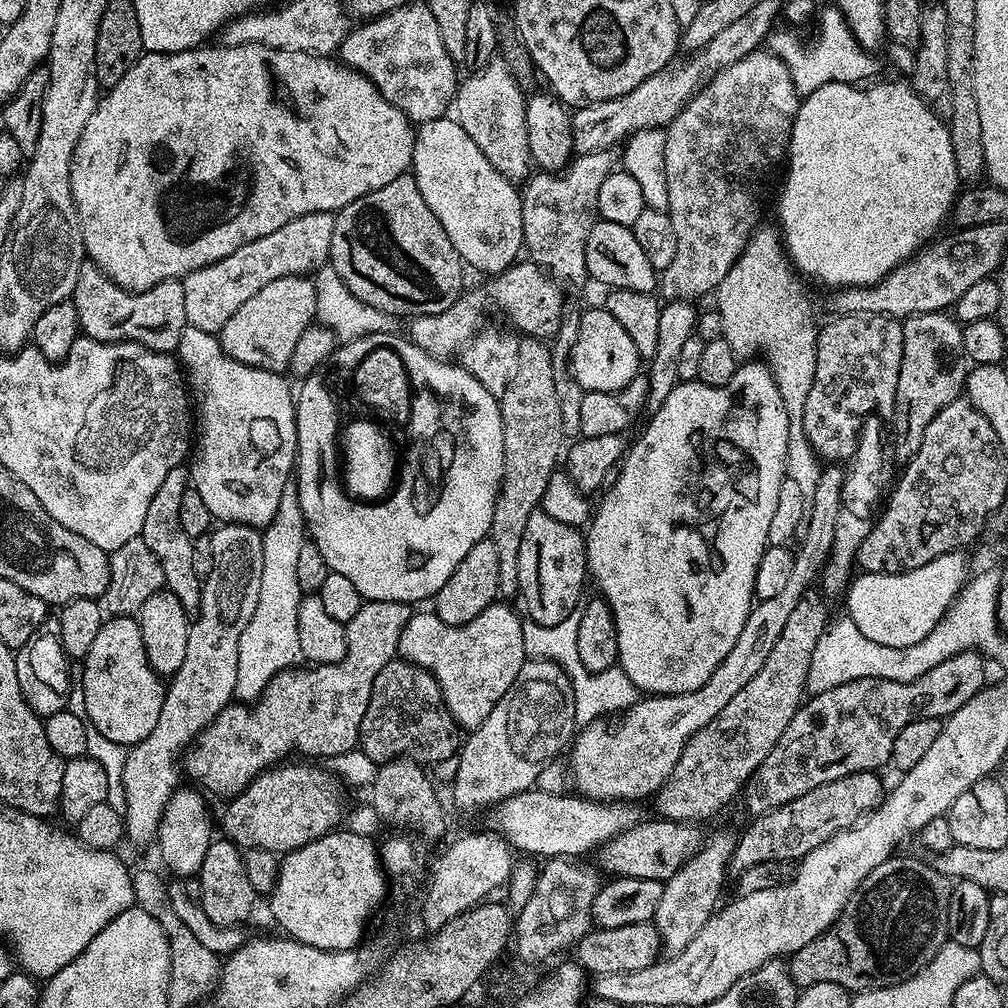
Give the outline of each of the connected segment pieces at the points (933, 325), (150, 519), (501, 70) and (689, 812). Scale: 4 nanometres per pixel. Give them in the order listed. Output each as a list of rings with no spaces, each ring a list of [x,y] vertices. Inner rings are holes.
[[[947,311],[918,314],[903,321],[902,370],[898,370],[894,409],[894,456],[897,461],[907,462],[914,454],[918,454],[918,446],[922,446],[922,434],[926,434],[926,426],[934,422],[938,410],[961,399],[970,371],[970,361],[962,346],[963,333],[960,321]]]
[[[181,466],[170,470],[162,481],[162,486],[154,493],[154,499],[150,501],[150,507],[146,509],[146,522],[142,522],[140,535],[144,537],[146,546],[150,546],[154,558],[162,562],[162,574],[164,575],[164,588],[182,602],[182,610],[190,618],[195,618],[200,612],[200,589],[202,577],[194,570],[194,546],[193,537],[182,530],[181,507],[182,494],[190,487],[190,472],[187,467]]]
[[[493,58],[487,68],[473,71],[459,81],[454,101],[454,116],[462,130],[474,138],[478,150],[486,154],[490,166],[498,170],[505,181],[527,181],[530,175],[532,155],[530,142],[526,142],[526,92],[520,89],[512,72],[500,61]],[[529,168],[529,169],[528,169]]]
[[[814,588],[804,592],[798,604],[794,606],[789,621],[778,640],[777,645],[770,650],[765,665],[738,690],[731,698],[729,705],[718,712],[718,718],[711,719],[706,726],[702,727],[691,736],[690,742],[682,750],[678,763],[670,778],[657,792],[654,803],[657,804],[663,819],[674,820],[676,823],[696,824],[716,815],[724,806],[728,805],[736,796],[743,791],[749,778],[756,772],[758,766],[770,750],[778,742],[778,738],[785,732],[791,718],[803,703],[810,662],[813,661],[814,650],[817,649],[818,638],[822,636],[830,623],[828,608],[824,602],[825,597]]]

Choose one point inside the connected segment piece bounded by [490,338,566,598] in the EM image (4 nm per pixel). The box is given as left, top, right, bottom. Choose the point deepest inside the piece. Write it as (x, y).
(532, 432)

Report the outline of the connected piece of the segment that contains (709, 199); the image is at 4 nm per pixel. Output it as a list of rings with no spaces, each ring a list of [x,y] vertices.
[[[757,50],[717,72],[667,125],[666,211],[670,222],[674,222],[678,250],[674,250],[674,262],[662,269],[658,280],[658,292],[665,301],[695,301],[695,296],[715,293],[722,278],[726,278],[761,223],[760,200],[752,187],[763,172],[785,159],[801,99],[788,67],[774,53]]]

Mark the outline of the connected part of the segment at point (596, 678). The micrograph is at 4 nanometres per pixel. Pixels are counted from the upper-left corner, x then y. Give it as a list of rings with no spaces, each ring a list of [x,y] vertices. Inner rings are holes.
[[[527,620],[523,621],[523,626],[525,657],[553,660],[570,678],[577,725],[592,724],[595,720],[603,720],[613,714],[625,712],[631,704],[636,703],[638,689],[634,682],[630,682],[630,678],[626,678],[626,674],[619,666],[601,672],[591,672],[586,670],[586,666],[576,664],[576,660],[572,660],[572,632],[578,633],[576,621],[570,622],[570,626],[566,626],[562,631],[549,633],[539,633]]]

